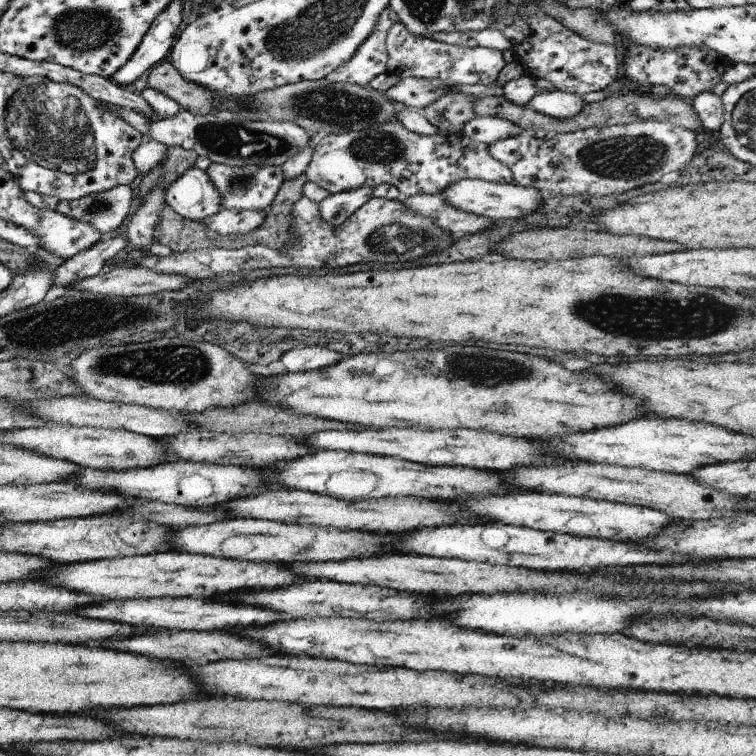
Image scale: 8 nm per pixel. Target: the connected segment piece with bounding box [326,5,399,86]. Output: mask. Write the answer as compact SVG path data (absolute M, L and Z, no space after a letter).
M388 5L382 10L374 32L358 46L356 54L326 76L328 82L348 82L366 86L372 79L387 72L388 52L386 39L388 31L399 22L398 15Z

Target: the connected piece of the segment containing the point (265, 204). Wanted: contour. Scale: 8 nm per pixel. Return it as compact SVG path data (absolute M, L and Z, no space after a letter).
M210 163L206 172L210 176L216 190L222 196L222 207L234 210L268 211L276 193L284 180L281 166L248 166L233 167L222 163Z

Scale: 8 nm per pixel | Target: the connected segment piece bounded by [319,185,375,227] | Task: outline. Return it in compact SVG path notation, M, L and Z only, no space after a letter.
M366 185L356 190L329 194L328 198L319 202L320 218L333 227L339 227L373 197L374 188L374 186Z

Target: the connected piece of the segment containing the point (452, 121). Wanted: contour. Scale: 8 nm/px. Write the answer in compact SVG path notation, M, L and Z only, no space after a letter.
M450 93L446 96L442 96L442 98L438 98L434 104L430 104L430 106L426 106L420 112L422 115L428 119L430 124L433 124L440 131L452 131L452 132L463 132L464 124L468 124L474 116L476 116L474 112L474 102L477 99L474 96L468 96L468 94L460 94L458 93Z

